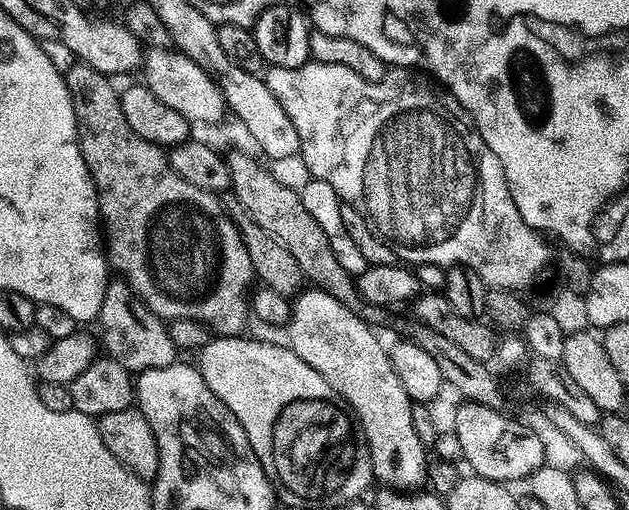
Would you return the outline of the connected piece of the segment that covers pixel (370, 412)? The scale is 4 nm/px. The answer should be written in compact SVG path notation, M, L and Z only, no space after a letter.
M310 287L293 298L289 329L289 348L293 349L297 357L304 359L304 363L308 363L312 371L320 371L320 375L328 379L328 387L335 389L349 403L351 414L357 417L362 427L362 434L366 436L375 478L379 482L382 480L381 484L391 489L417 490L426 479L428 449L420 443L420 437L416 435L416 427L412 427L414 405L408 391L404 391L404 383L400 383L400 375L396 375L392 367L387 346L382 346L378 342L377 335L370 330L373 328L357 313L353 313L348 307L332 299L332 295L317 287Z

